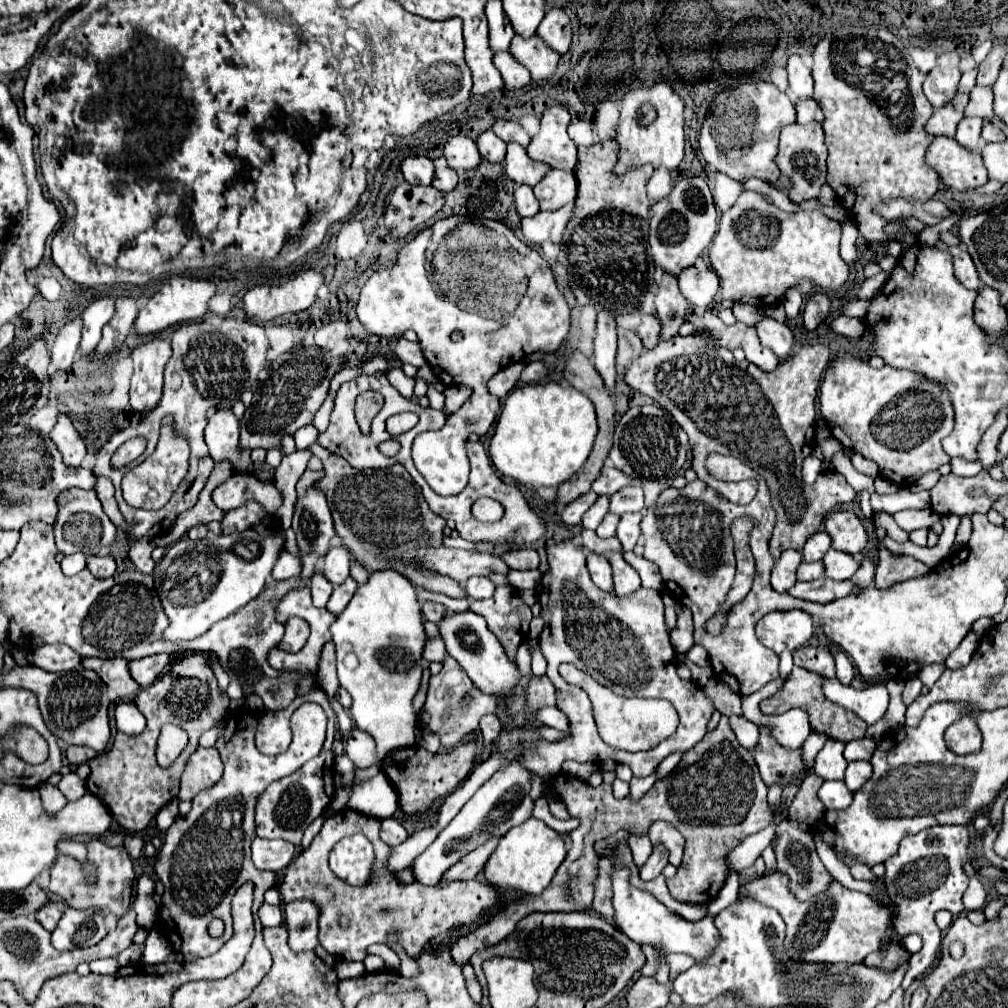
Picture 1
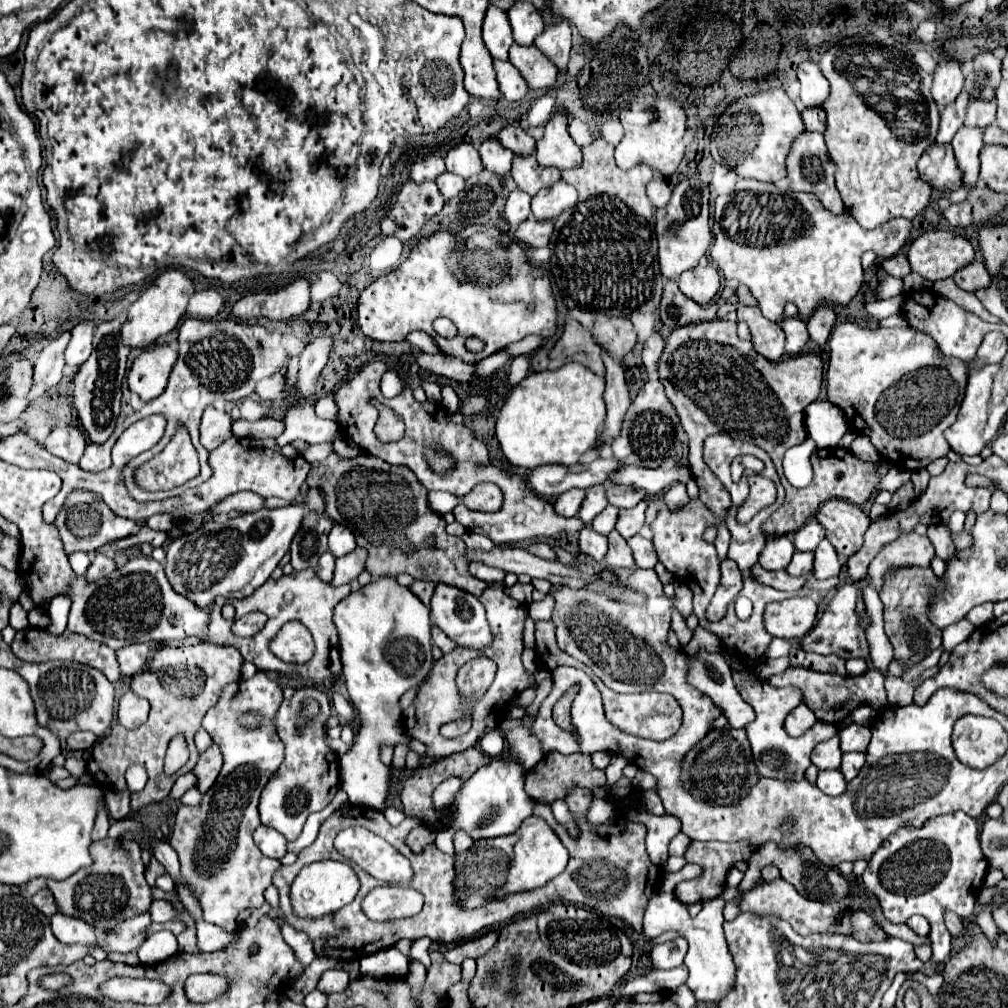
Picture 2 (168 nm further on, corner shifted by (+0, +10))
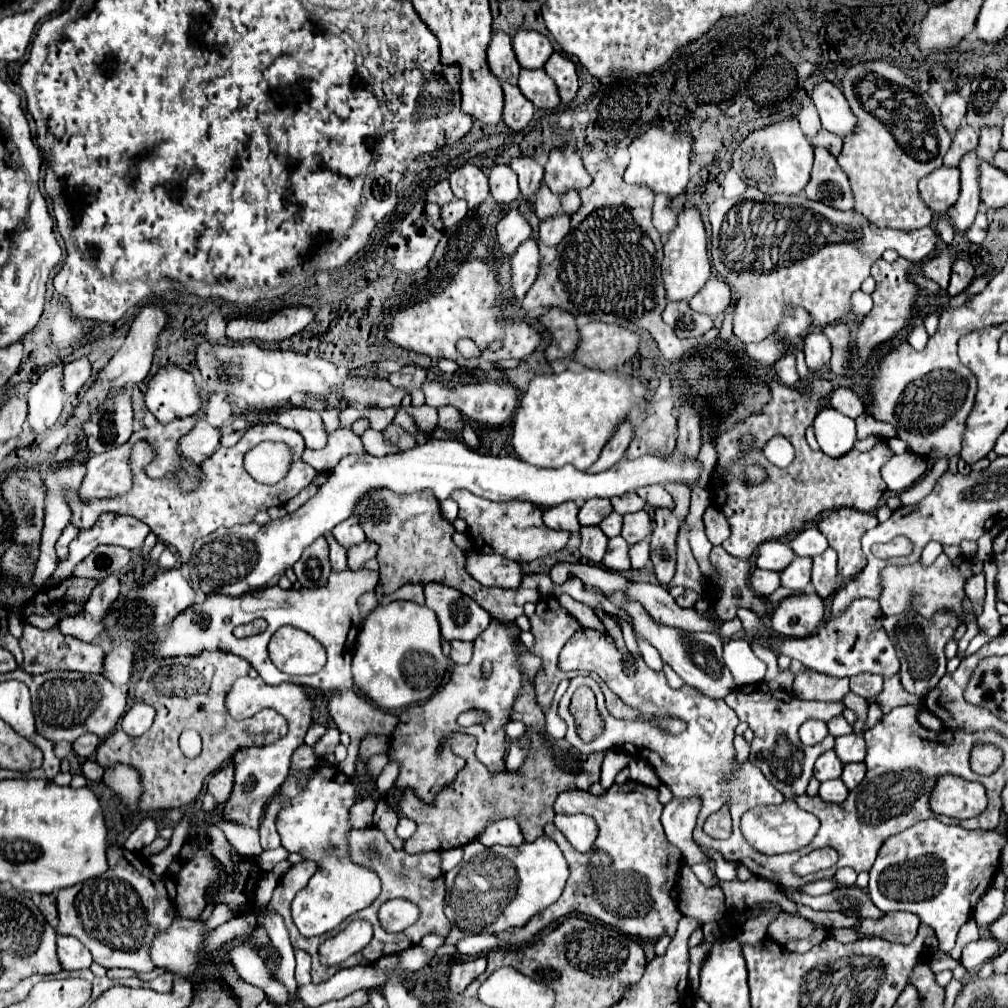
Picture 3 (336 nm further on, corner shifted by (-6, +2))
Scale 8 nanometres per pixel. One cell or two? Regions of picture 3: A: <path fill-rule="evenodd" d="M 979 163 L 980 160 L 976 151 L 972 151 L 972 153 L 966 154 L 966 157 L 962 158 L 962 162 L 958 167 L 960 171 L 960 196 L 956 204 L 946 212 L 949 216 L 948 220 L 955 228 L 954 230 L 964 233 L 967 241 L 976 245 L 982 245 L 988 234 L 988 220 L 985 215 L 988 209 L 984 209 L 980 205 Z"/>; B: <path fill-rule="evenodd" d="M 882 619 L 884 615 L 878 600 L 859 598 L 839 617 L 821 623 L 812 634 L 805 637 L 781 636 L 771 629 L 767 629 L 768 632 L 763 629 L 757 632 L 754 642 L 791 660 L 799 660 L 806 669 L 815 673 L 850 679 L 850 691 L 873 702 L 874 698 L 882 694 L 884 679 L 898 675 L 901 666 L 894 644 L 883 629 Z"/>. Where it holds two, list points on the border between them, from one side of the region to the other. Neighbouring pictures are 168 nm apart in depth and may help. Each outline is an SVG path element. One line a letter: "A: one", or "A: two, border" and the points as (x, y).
A: two, border (981, 206), (977, 210), (970, 228), (964, 233)
B: two, border (849, 678), (864, 672), (878, 674), (884, 678)

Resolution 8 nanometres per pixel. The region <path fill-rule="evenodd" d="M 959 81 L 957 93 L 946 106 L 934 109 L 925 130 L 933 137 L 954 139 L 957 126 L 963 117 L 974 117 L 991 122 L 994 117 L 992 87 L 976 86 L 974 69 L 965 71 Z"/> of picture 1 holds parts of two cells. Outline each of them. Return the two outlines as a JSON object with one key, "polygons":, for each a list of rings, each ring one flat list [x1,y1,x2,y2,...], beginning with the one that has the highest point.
{"polygons":[[[974,69,965,71,963,78,959,81,957,93,946,106,934,109,933,115,925,126,925,130,933,137,946,137,954,139,957,126,964,117,964,110,970,100,971,89,976,85,976,74]],[[976,86,971,89,964,117,974,117,991,122,994,117,994,92,992,87]]]}

